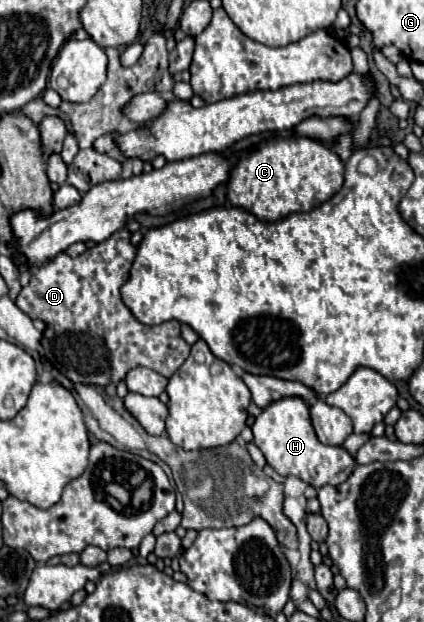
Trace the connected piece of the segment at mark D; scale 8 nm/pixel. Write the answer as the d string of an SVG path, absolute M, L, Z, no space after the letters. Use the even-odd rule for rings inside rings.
M119 230L109 240L85 250L77 258L71 258L67 252L59 252L55 258L35 266L31 272L21 268L23 290L17 296L17 306L29 318L41 318L43 322L47 322L47 330L43 332L41 340L43 352L53 362L53 366L69 380L95 386L107 386L109 382L117 384L135 366L147 366L159 372L161 376L171 378L177 372L177 368L187 360L191 346L181 338L181 324L177 320L169 320L157 326L145 326L125 306L119 290L121 284L125 284L129 278L129 270L135 256L137 246L131 244L131 232Z

